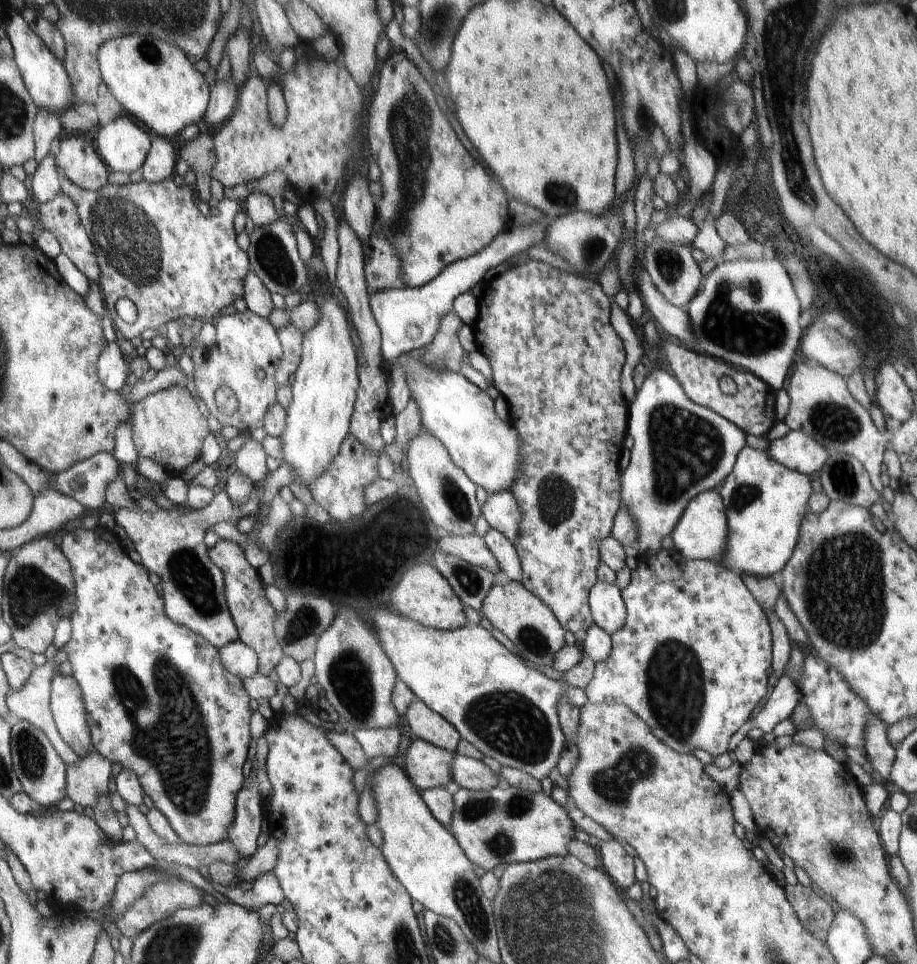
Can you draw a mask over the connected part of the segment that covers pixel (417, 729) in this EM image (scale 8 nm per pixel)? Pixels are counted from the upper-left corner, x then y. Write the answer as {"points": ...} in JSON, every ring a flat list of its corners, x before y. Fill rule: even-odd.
{"points":[[420,699,408,707,405,716,411,732,418,739,450,752,456,751,461,739,458,730,446,718,430,710]]}

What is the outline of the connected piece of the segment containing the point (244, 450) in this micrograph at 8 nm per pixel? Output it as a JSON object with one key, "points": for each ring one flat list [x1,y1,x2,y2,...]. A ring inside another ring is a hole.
{"points":[[250,439,237,452,234,460,238,470,242,471,256,484,264,484,269,470,266,468,267,454,262,443]]}

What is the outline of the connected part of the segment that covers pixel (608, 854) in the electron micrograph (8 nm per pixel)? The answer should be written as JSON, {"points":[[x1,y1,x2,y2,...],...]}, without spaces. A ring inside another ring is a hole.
{"points":[[609,838,602,840,598,844,598,861,602,864,602,869,612,878,612,881,626,892,634,882,637,882,634,876,633,858,626,853,618,840]]}

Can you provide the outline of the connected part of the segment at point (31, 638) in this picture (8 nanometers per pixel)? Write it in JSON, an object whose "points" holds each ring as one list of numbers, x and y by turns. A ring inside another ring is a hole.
{"points":[[46,537,37,539,21,546,8,560,3,578,2,619,10,626,16,646,26,648,33,654,48,654,48,648,53,645,58,622,62,618,69,619,70,614,76,610,76,584,72,568,61,548]]}

